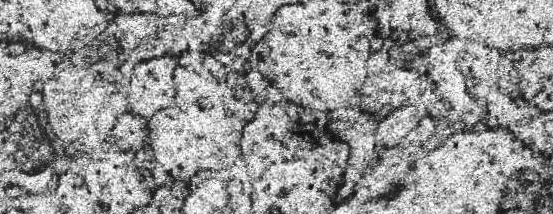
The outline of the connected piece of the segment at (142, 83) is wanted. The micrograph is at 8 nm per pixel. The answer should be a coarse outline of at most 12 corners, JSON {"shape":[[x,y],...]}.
{"shape":[[162,55],[126,75],[126,109],[148,119],[176,95],[174,57]]}

